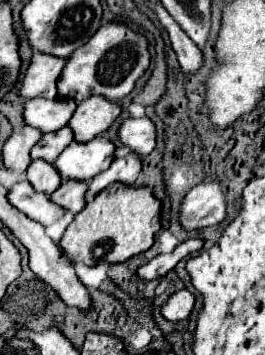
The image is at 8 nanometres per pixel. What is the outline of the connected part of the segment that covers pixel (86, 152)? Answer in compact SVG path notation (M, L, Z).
M94 138L84 144L72 142L56 158L54 168L62 180L92 180L114 160L114 144L106 138Z

